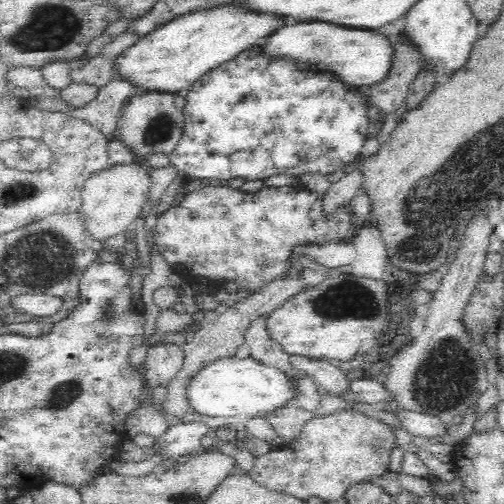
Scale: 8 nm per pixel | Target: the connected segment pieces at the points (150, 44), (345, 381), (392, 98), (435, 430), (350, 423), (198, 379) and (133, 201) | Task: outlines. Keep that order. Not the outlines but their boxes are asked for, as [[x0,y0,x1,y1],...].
[[113,4,284,94],[289,355,353,396],[368,37,423,114],[396,408,450,438],[248,410,396,502],[186,356,292,421],[79,163,151,241]]

